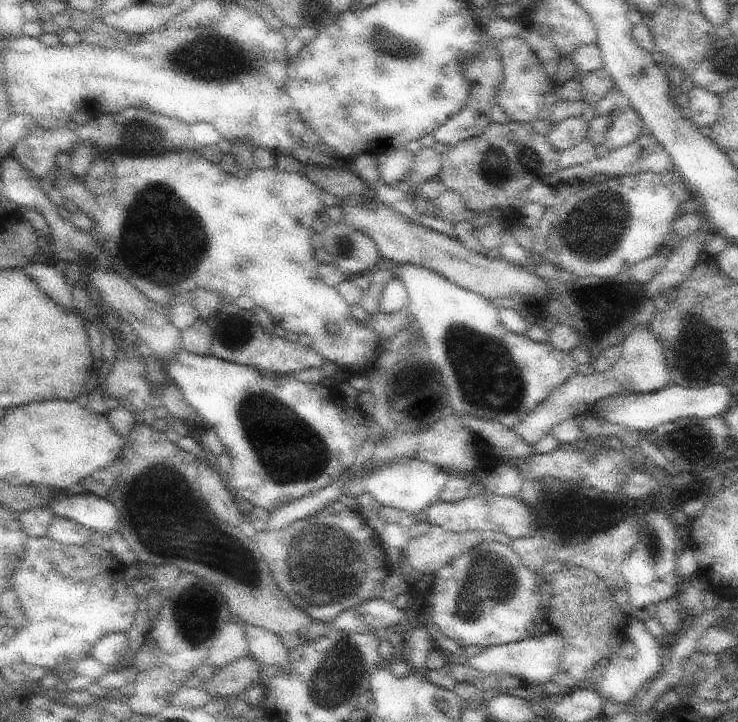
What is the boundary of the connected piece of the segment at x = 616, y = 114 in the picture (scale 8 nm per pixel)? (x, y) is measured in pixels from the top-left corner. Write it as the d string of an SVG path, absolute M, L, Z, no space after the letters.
M623 106L613 110L611 124L607 128L603 152L613 152L623 146L637 142L645 132L645 124L633 106Z

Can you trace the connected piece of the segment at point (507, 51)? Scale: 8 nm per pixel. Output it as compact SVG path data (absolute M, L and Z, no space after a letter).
M509 36L503 40L495 40L495 42L497 42L497 52L501 56L501 62L503 62L503 84L497 94L497 106L501 106L501 110L507 114L507 118L511 122L531 124L531 122L539 120L545 112L543 98L545 98L545 94L549 94L553 90L551 78L547 76L543 64L537 60L537 56L531 50L531 46L527 44L527 40Z

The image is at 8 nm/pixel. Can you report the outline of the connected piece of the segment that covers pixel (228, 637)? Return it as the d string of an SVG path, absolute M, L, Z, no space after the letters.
M229 620L221 628L219 636L213 640L213 644L209 648L209 654L207 654L207 664L217 670L217 668L229 666L237 660L249 658L249 656L251 656L251 652L249 652L245 630L243 630L241 622Z

